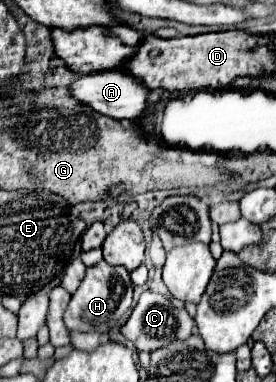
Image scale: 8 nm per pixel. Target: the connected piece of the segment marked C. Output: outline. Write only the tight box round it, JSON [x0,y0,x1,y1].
[121,290,193,352]

